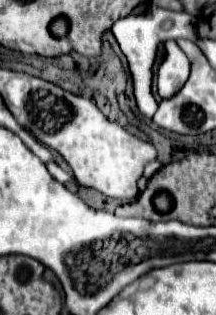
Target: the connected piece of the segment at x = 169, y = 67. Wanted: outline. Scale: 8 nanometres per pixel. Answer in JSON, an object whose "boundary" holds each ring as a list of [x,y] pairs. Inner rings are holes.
{"boundary":[[[175,41],[165,43],[165,59],[157,73],[157,91],[161,99],[173,97],[185,85],[191,71],[189,57],[179,49]]]}

